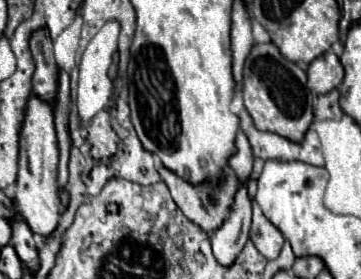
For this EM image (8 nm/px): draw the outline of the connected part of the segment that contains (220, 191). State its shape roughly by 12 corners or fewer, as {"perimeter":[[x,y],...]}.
{"perimeter":[[159,167],[187,219],[215,231],[233,203],[233,171],[199,185]]}

